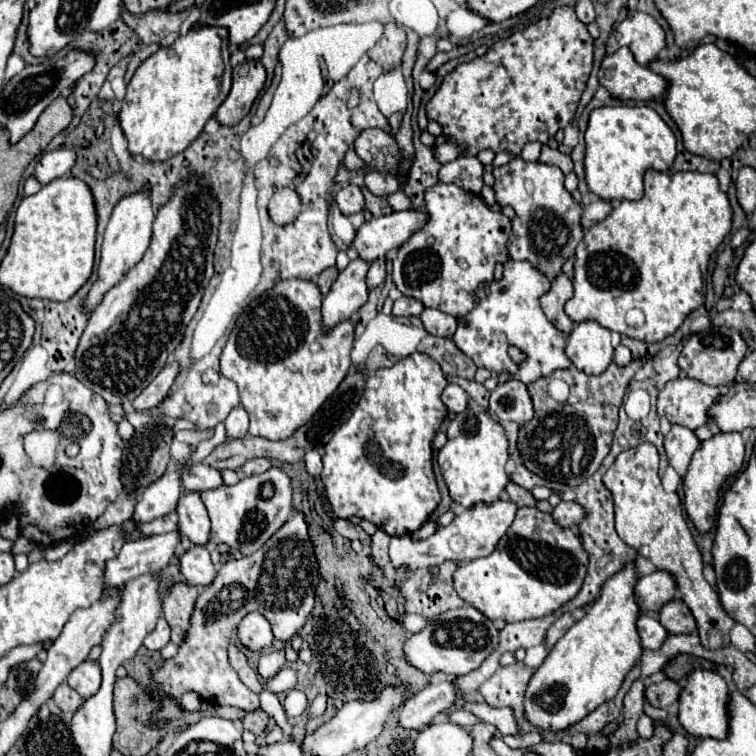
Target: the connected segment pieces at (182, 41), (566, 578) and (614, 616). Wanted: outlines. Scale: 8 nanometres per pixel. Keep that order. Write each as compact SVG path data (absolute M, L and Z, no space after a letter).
M195 28L185 36L179 36L171 46L159 48L149 56L133 74L127 84L127 94L119 112L119 126L129 142L127 150L131 156L141 154L145 160L161 162L183 152L203 130L207 120L223 104L231 90L231 68L223 60L223 50L227 48L225 28Z
M519 508L517 516L507 530L507 534L499 540L495 550L485 556L465 564L459 564L453 574L453 588L455 592L471 606L475 606L481 614L489 620L503 620L503 622L521 622L529 618L543 618L563 606L567 600L575 598L579 592L585 572L587 572L587 552L575 530L561 528L553 522L551 514L545 514L537 508Z
M627 564L611 576L603 584L601 596L589 604L587 614L559 638L545 662L535 670L523 700L525 716L535 728L549 732L567 730L619 692L623 678L643 650L635 628L639 616L633 596L635 582L635 564Z

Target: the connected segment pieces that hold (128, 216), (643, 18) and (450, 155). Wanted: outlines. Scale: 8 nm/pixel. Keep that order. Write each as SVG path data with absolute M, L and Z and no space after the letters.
M143 188L137 194L125 196L113 210L109 224L105 228L105 236L103 236L103 246L101 246L101 260L99 260L99 268L97 268L97 280L91 286L87 298L83 300L83 308L85 312L91 312L93 308L99 306L99 302L103 300L105 292L111 290L117 282L123 280L123 276L143 258L145 250L149 248L149 240L151 240L151 226L155 220L155 212L151 208L151 200L147 196L147 188Z
M633 10L613 28L607 40L607 52L615 52L615 48L621 46L627 46L633 52L637 64L647 66L665 48L665 32L653 16Z
M441 144L441 146L435 146L433 148L433 154L435 154L435 160L441 162L441 164L447 164L451 160L455 160L457 156L461 156L459 148L455 148L455 144Z

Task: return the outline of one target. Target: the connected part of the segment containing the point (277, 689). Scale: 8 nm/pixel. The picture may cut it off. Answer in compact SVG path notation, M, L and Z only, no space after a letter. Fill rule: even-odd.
M280 671L267 682L267 687L274 693L285 693L286 690L294 688L297 675L294 671Z

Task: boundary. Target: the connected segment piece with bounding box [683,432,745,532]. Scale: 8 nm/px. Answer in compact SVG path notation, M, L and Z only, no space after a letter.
M719 432L711 436L709 440L701 442L699 448L695 450L687 474L683 478L683 492L685 492L685 510L695 524L699 532L709 532L713 522L715 522L715 510L717 510L717 500L721 494L723 482L733 476L735 472L741 470L743 466L743 456L745 456L745 444L739 432Z

